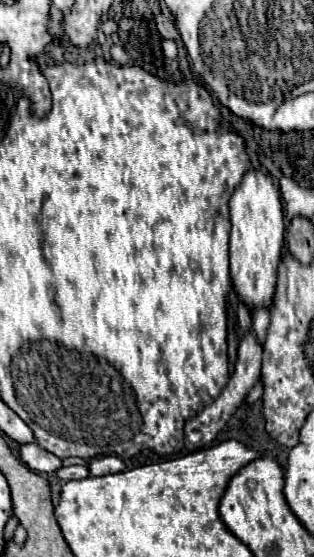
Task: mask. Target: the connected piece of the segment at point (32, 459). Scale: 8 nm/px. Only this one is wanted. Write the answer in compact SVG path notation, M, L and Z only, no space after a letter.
M24 443L24 445L20 445L18 451L20 451L20 459L30 469L36 469L38 473L50 473L50 471L60 469L60 465L62 465L56 455L48 453L46 449L42 449L36 443Z

